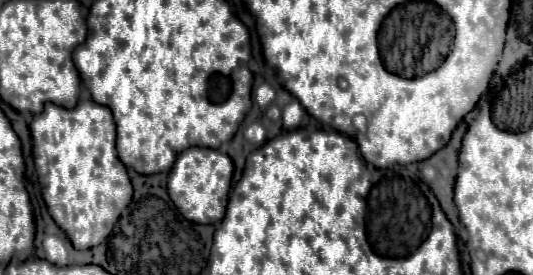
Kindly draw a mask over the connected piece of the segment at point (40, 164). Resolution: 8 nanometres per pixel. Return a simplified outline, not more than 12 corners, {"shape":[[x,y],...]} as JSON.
{"shape":[[45,105],[31,123],[51,217],[77,249],[131,203],[109,107]]}

